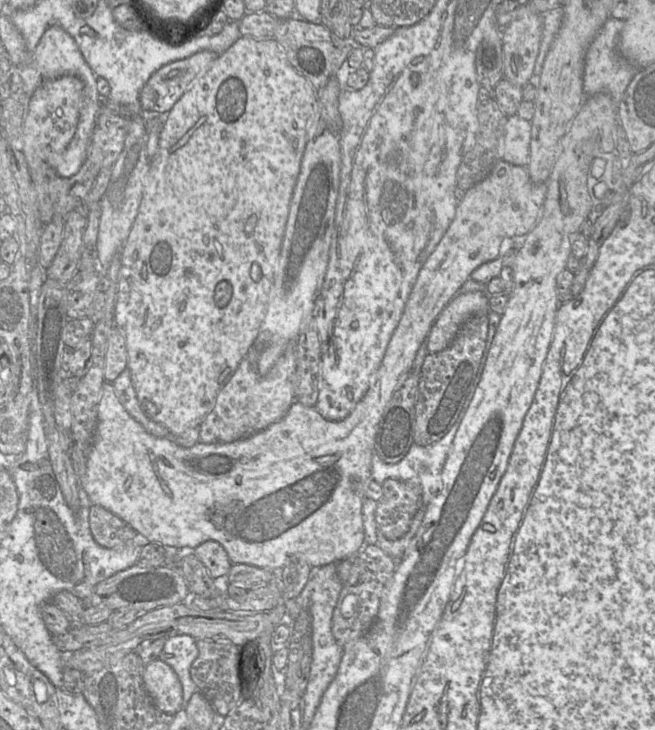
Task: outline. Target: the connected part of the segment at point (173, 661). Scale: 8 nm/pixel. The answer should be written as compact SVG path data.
M176 635L166 639L158 658L171 666L181 682L183 690L181 709L185 709L192 695L198 692L190 673L191 666L198 654L196 639L190 635Z

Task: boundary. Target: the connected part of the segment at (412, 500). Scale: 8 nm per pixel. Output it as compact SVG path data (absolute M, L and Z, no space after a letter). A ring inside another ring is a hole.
M387 479L382 488L383 495L375 512L378 529L389 540L400 539L408 532L418 510L424 507L421 487L413 482Z

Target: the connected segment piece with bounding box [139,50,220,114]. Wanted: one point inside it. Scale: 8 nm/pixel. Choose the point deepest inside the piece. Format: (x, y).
(165, 87)

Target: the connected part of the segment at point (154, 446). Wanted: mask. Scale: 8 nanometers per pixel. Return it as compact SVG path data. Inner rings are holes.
M501 160L483 181L466 191L463 201L457 205L454 220L418 274L403 315L389 341L382 363L373 377L368 391L355 409L341 421L327 420L316 407L307 407L299 402L293 402L282 419L249 437L230 443L206 444L198 442L190 448L184 448L167 438L156 437L147 432L122 406L113 384L105 381L100 395L98 420L88 453L86 471L80 482L81 490L89 503L109 510L131 526L144 540L157 542L167 549L193 551L205 541L217 541L227 552L232 564L248 564L259 568L281 570L290 557L295 554L302 554L313 568L336 564L346 558L354 558L366 544L363 525L363 497L355 490L355 481L372 477L371 463L372 456L376 452L378 426L387 404L403 378L411 371L417 352L425 343L434 322L459 289L470 279L472 272L482 264L497 259L501 255L501 245L505 238L527 235L537 225L542 215L547 190L547 183L534 183L531 180L527 167L516 166Z

